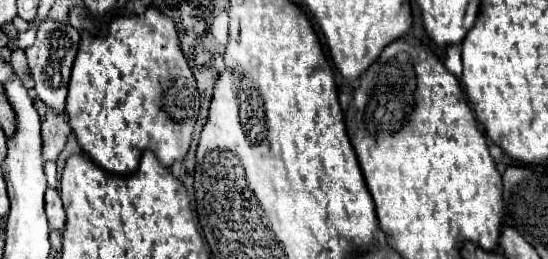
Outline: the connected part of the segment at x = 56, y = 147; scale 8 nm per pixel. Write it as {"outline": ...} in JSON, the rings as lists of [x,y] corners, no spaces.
{"outline":[[[47,108],[41,134],[43,134],[43,160],[45,162],[57,160],[57,156],[65,148],[67,136],[71,134],[67,112],[51,112],[51,108]]]}

